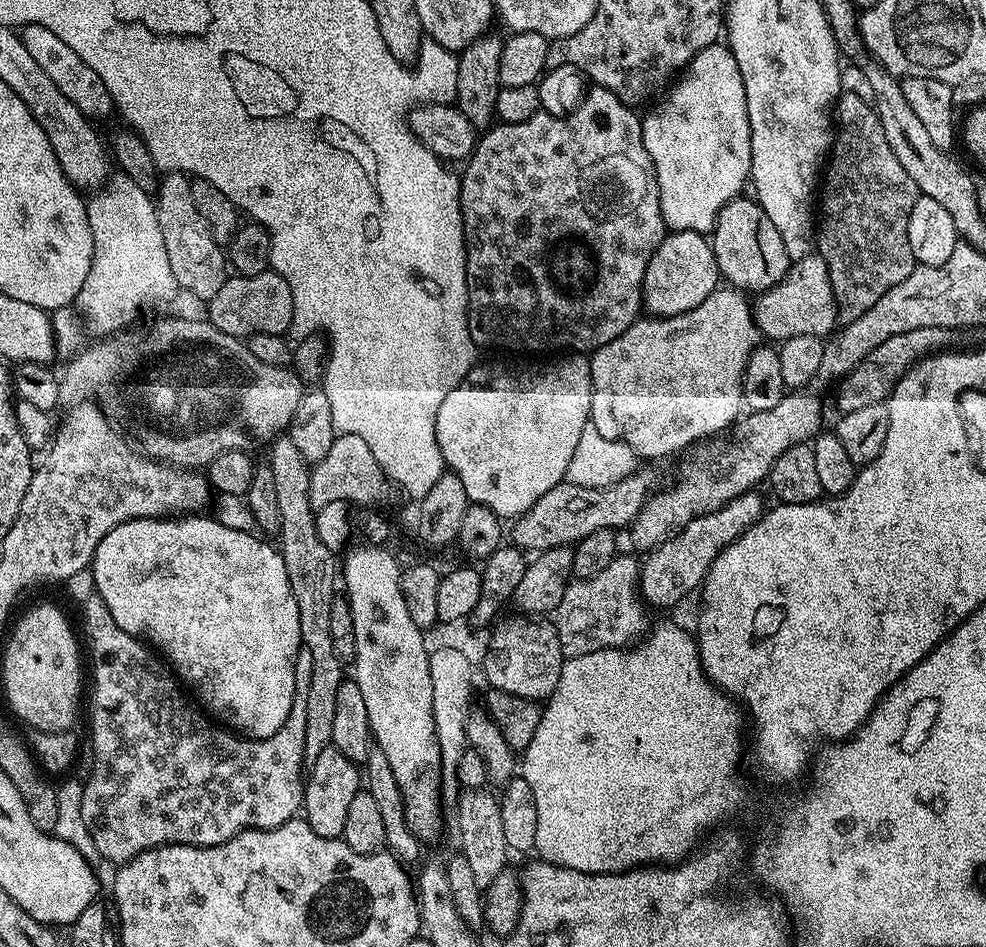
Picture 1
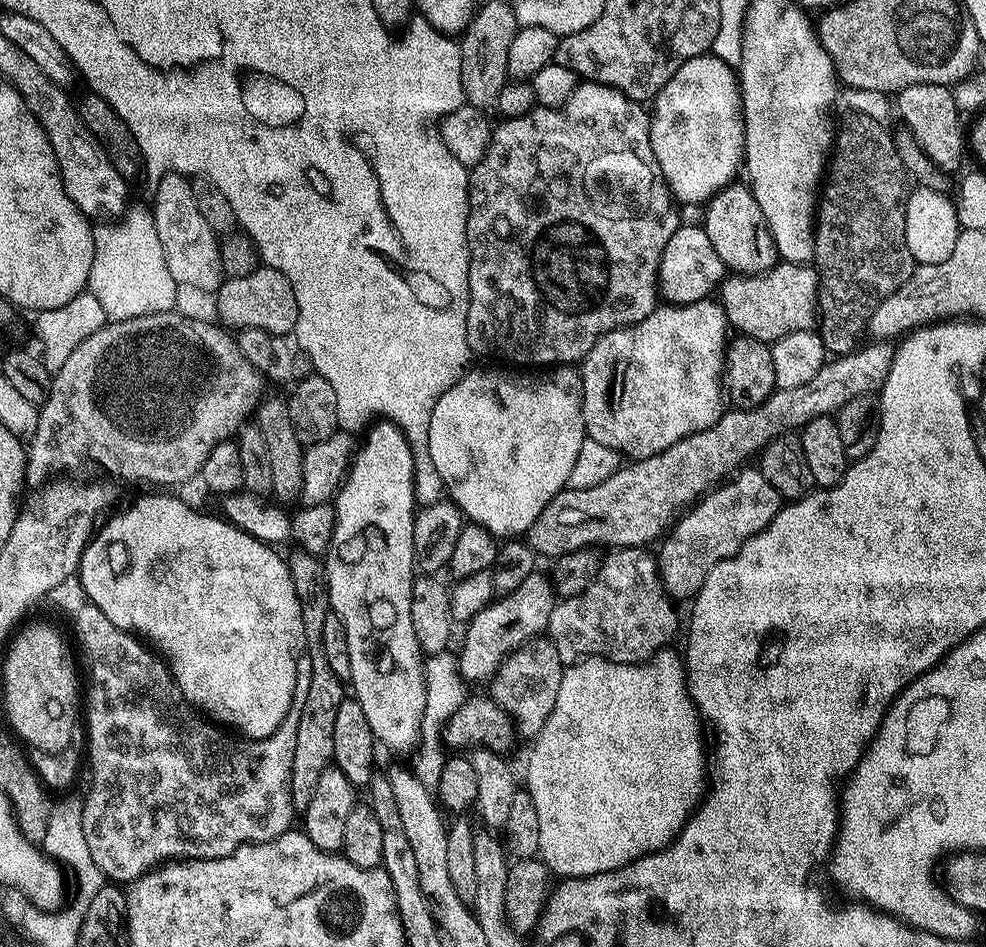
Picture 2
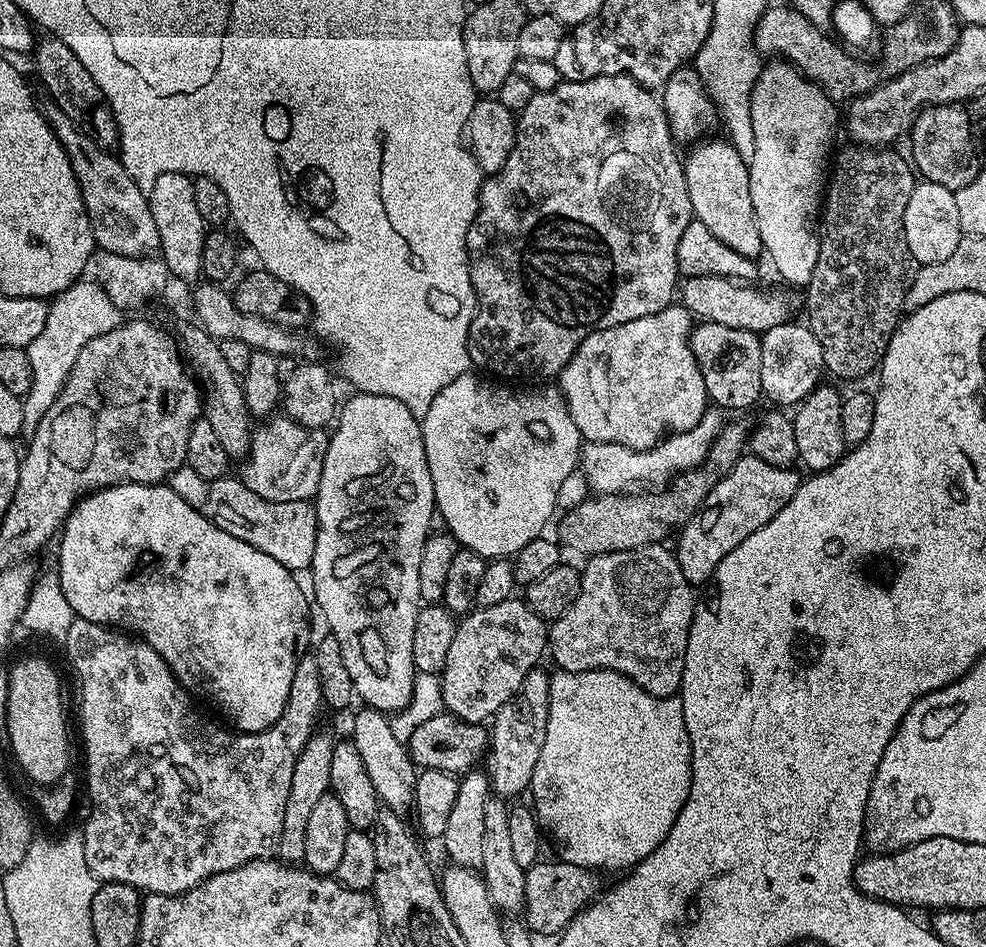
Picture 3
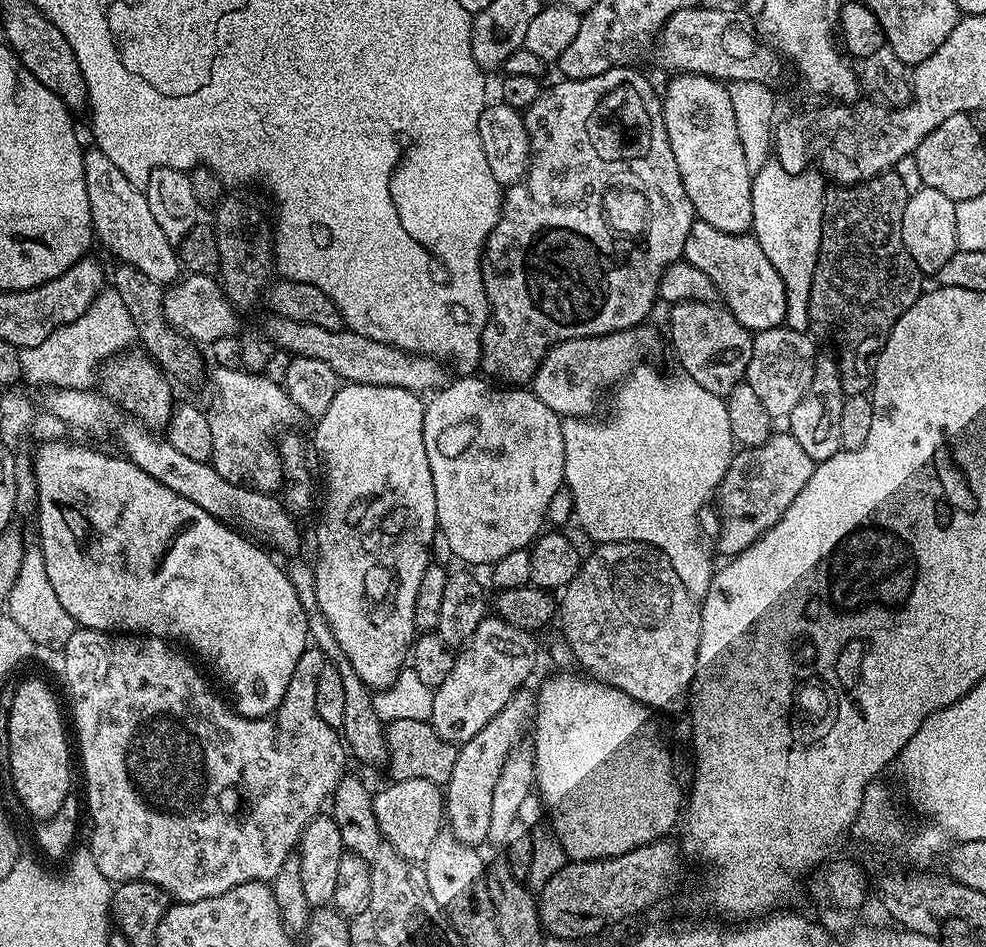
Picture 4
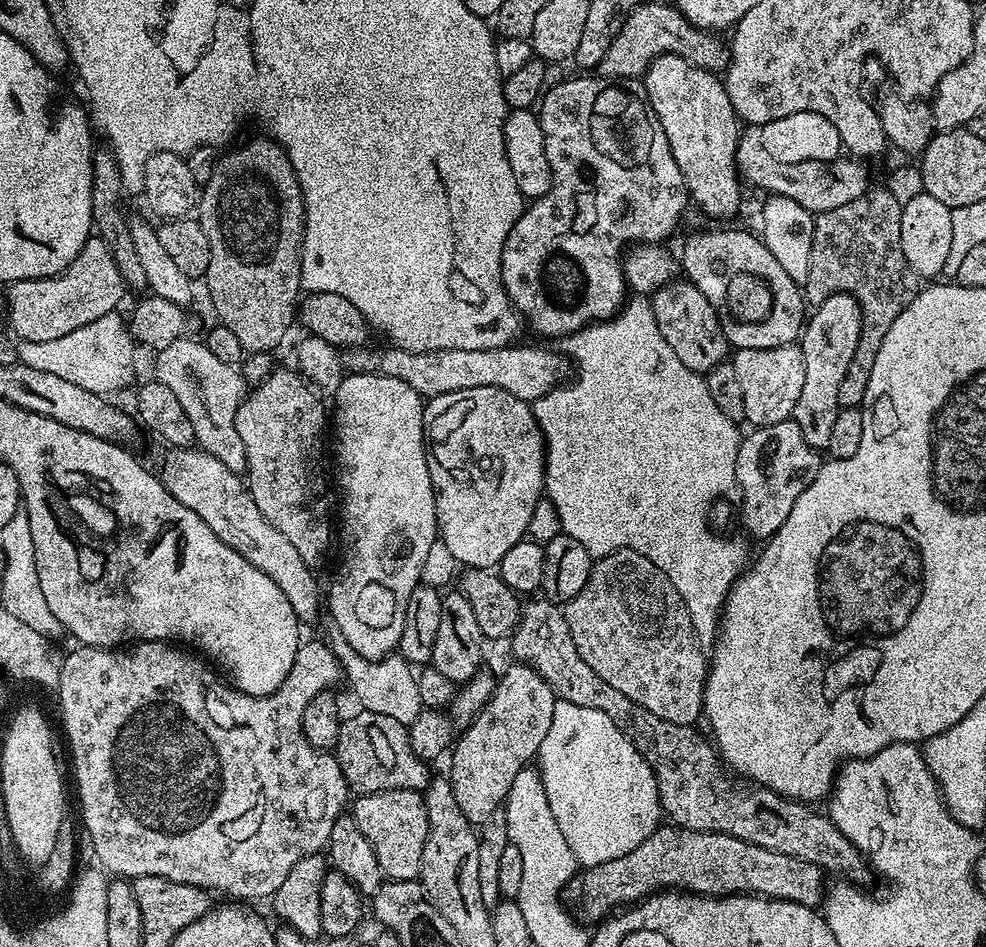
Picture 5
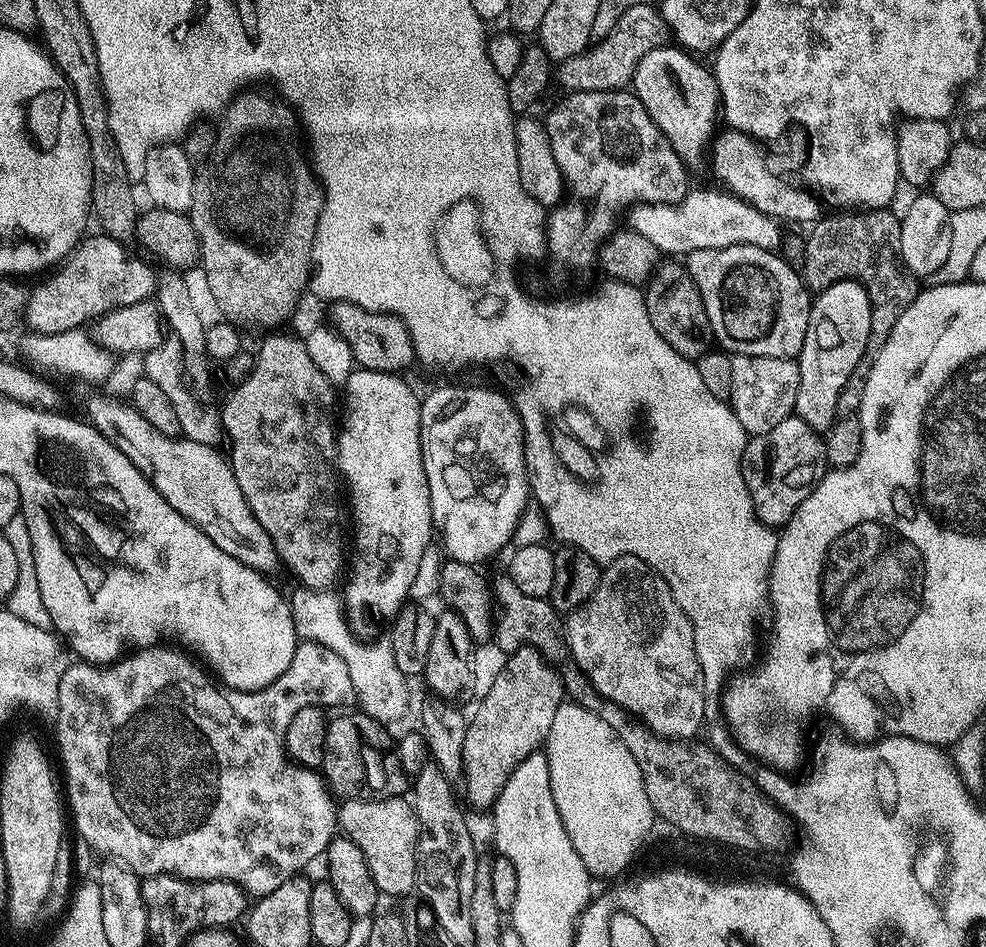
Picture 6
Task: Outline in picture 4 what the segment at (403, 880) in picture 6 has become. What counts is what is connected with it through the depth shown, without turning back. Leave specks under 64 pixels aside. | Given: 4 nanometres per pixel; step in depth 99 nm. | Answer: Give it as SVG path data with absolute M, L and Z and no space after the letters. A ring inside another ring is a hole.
M426 778L392 780L381 792L373 795L372 801L381 837L410 863L423 865L434 838L438 838L438 834L446 828L444 788Z

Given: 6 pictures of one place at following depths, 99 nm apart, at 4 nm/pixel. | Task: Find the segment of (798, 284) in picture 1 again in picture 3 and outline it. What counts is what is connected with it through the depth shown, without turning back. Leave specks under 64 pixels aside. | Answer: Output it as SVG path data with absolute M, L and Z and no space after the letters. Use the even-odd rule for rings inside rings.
M689 276L679 285L678 300L693 317L709 324L734 326L763 334L779 324L789 323L792 300L784 292L759 292L751 283L737 282L727 276Z

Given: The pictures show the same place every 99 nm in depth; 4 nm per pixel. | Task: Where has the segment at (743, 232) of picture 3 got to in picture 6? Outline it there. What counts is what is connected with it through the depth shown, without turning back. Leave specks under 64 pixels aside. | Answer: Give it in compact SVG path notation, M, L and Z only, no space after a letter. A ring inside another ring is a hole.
M661 46L650 50L650 54L646 54L646 58L642 58L642 62L638 62L638 66L634 70L634 78L632 79L630 88L636 93L638 102L642 102L642 106L646 106L646 110L650 114L650 118L658 126L658 130L662 130L662 134L670 142L670 146L681 160L691 162L700 156L700 151L705 151L709 142L713 139L714 133L717 131L718 125L718 109L720 108L720 92L716 88L716 77L711 71L708 72L699 64L695 55L689 54L684 48L679 46Z

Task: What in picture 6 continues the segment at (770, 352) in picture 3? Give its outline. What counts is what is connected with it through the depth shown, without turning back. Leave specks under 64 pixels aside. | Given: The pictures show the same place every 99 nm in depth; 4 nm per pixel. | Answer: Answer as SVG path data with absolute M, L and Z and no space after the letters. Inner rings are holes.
M732 356L728 400L732 412L738 418L738 422L742 422L749 437L766 434L774 430L778 422L793 415L798 398L799 377L800 366L795 359Z

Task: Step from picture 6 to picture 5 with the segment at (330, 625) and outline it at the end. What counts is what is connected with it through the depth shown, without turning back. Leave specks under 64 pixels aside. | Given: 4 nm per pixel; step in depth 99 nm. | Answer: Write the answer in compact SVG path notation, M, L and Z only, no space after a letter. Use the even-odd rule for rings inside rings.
M333 631L331 635L332 653L339 658L343 677L346 679L346 684L348 680L349 686L352 687L352 692L360 703L359 707L366 712L398 718L398 722L411 726L422 711L416 681L417 673L413 665L399 654L386 656L382 660L367 660L362 658L362 654L353 650L350 642L346 642L346 638L342 638L340 632Z

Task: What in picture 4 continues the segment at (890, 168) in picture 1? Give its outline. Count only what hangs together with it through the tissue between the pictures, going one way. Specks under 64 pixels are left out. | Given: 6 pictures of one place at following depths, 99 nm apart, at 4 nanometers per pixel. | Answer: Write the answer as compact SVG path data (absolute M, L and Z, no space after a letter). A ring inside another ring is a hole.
M889 170L861 184L829 187L824 193L822 242L818 250L814 282L810 286L810 318L816 326L837 324L840 327L838 363L845 396L863 396L871 389L873 357L883 348L894 322L898 322L898 318L922 294L920 267L914 258L910 258L902 242L902 210L906 210L910 188L904 185L898 173Z

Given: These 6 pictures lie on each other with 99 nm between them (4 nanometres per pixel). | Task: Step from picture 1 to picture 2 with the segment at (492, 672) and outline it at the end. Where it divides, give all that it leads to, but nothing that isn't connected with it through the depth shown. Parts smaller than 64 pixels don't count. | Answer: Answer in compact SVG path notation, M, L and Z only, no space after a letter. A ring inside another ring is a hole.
M537 638L529 640L519 651L509 656L504 667L493 677L490 684L491 699L512 719L517 737L535 738L542 726L546 726L546 718L550 718L550 710L554 710L554 701L558 699L558 686L562 686L565 667L552 641Z

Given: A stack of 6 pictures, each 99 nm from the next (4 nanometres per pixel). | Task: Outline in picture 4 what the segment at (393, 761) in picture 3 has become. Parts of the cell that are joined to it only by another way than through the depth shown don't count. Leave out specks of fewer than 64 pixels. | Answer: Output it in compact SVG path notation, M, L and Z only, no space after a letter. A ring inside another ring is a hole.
M311 563L287 565L286 571L288 580L298 594L298 602L302 602L302 610L306 610L309 639L312 641L313 647L322 650L327 663L332 664L341 675L342 687L346 694L346 707L344 707L342 717L343 743L346 745L347 751L349 748L362 763L383 765L388 758L388 742L385 725L378 718L378 714L374 714L373 689L369 688L366 682L362 682L362 678L358 678L358 672L354 670L354 666L346 658L346 652L339 645L338 638L335 637L326 616L322 614L318 606L316 573L313 565Z

